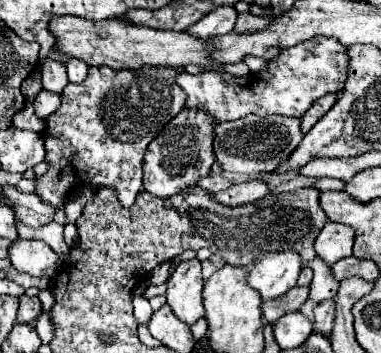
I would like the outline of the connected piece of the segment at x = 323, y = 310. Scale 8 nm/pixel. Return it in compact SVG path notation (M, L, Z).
M333 299L323 301L315 307L315 323L313 323L313 333L319 333L323 337L331 335L331 327L333 327L333 319L335 319L335 305Z

